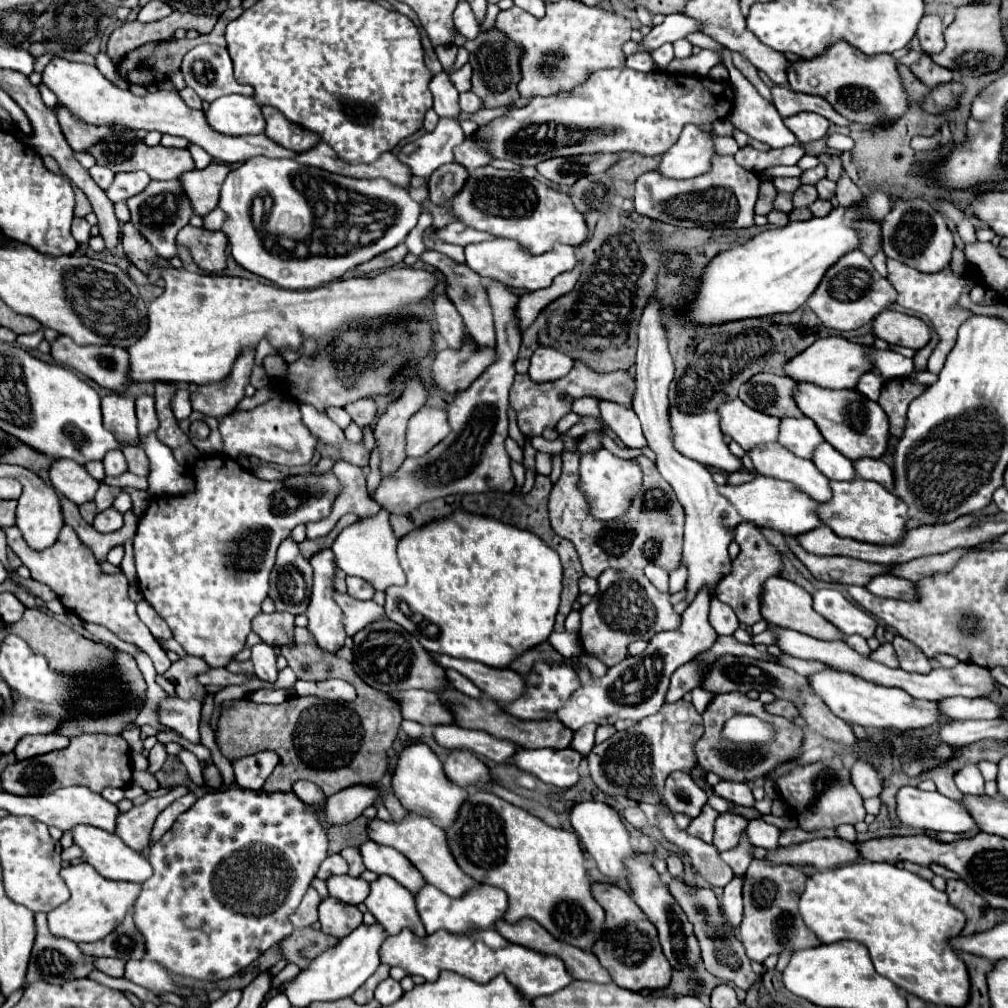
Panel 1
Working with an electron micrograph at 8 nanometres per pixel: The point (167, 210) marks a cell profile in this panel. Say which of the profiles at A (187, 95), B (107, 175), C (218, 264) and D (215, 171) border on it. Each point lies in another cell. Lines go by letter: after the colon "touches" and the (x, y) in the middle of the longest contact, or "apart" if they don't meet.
A: apart
B: apart
C: touches (179, 230)
D: touches (186, 196)

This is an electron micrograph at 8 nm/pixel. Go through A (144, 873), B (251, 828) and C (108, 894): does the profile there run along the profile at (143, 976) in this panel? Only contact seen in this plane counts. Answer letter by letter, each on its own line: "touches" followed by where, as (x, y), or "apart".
A: apart
B: touches (160, 964)
C: apart

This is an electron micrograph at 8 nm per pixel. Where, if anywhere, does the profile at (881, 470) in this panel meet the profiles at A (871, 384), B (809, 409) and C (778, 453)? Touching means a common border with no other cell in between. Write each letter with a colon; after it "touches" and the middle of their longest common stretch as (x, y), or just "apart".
A: apart
B: touches (867, 457)
C: apart

